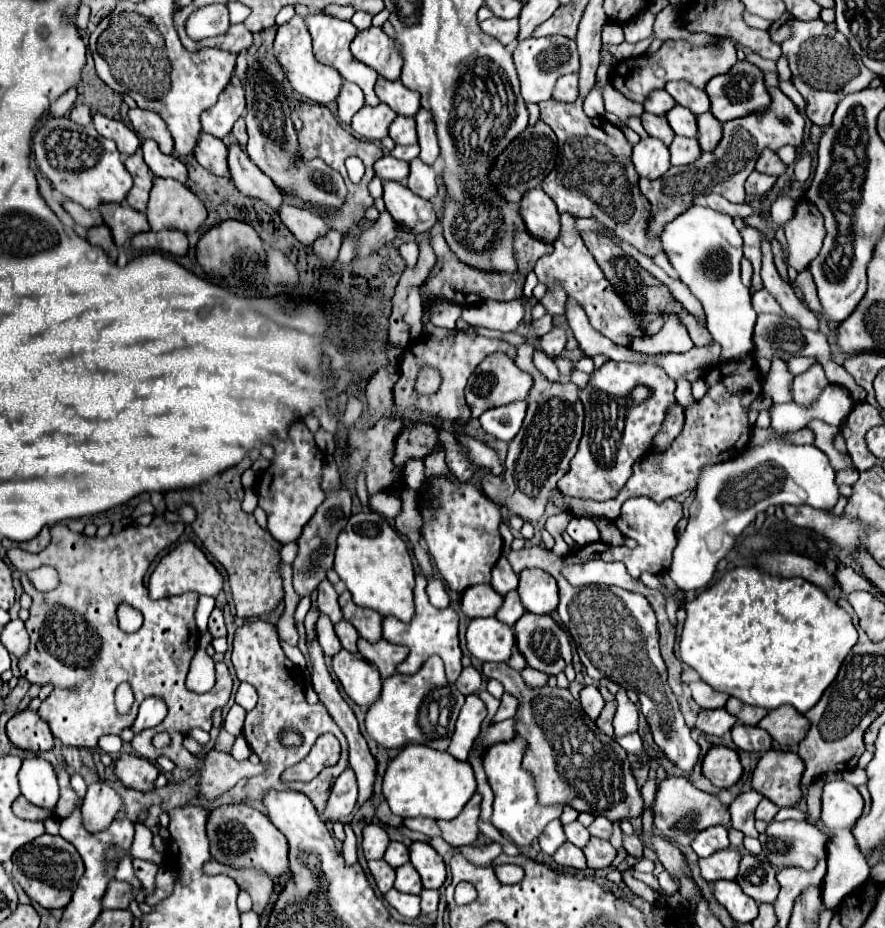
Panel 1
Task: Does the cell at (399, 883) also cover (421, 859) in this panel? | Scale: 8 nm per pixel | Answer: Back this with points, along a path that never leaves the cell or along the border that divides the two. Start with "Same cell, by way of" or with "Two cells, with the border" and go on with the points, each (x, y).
Two cells, with the border (410, 861), (412, 863), (412, 866), (414, 866), (414, 868), (416, 868), (416, 870), (420, 873), (423, 889)

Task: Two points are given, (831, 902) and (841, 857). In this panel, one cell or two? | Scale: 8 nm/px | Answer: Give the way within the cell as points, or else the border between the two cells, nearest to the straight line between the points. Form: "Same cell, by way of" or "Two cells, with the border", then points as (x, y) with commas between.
Same cell, by way of (833, 880)

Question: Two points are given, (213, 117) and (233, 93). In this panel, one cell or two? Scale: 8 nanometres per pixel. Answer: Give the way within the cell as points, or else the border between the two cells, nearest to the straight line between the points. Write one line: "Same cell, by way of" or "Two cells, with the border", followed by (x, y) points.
Same cell, by way of (226, 96)

